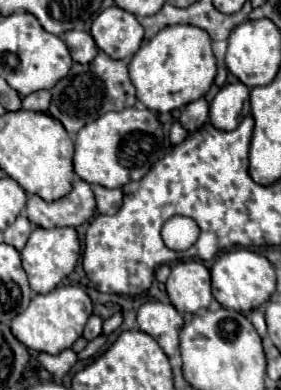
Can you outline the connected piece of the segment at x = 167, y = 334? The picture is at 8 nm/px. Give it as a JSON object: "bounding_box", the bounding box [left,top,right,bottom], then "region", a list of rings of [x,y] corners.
{"bounding_box":[137,301,183,357],"region":[[[149,301],[137,311],[137,327],[151,335],[165,351],[167,357],[179,353],[179,331],[183,325],[181,313],[171,303]]]}

